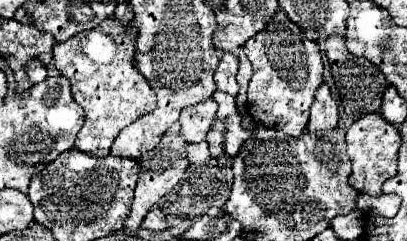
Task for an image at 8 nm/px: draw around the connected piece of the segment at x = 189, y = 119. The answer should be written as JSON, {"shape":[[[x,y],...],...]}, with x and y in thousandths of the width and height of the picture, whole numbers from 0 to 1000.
{"shape":[[[506,411],[486,436],[472,436],[467,452],[452,452],[442,477],[447,577],[457,577],[462,593],[506,585],[506,560],[531,502],[531,461],[536,427],[526,411]]]}

